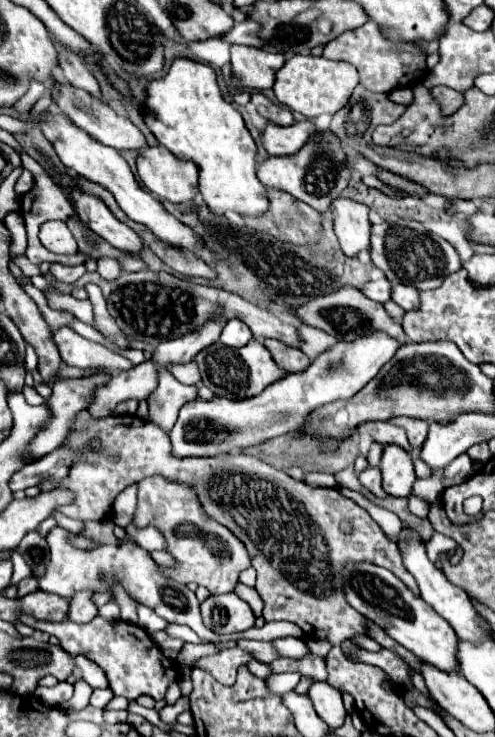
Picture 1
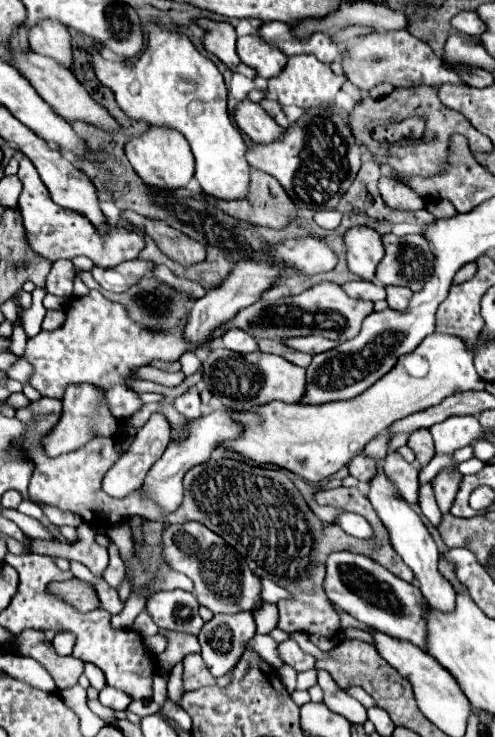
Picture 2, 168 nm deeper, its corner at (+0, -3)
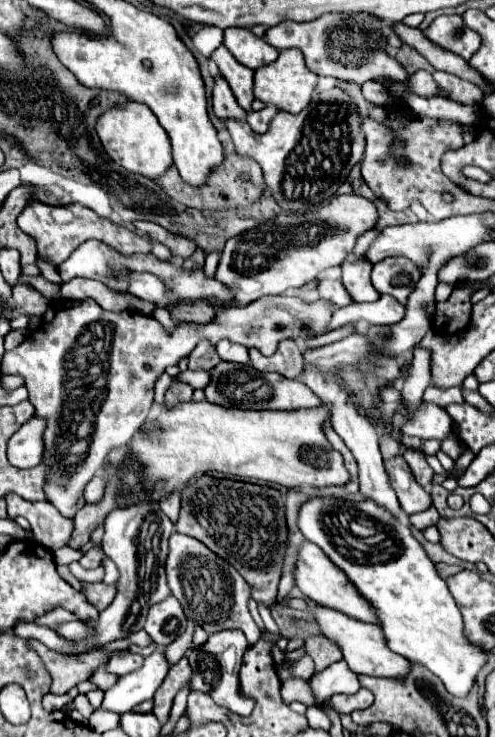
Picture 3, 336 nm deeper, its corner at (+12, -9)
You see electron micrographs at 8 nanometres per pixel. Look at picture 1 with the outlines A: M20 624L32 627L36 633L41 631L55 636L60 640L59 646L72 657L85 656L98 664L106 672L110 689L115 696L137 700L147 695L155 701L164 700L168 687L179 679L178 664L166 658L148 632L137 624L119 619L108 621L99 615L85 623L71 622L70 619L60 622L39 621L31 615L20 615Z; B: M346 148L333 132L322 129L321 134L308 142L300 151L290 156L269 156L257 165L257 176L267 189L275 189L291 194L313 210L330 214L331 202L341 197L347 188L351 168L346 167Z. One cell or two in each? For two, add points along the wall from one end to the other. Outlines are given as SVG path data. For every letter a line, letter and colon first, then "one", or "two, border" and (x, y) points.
A: one
B: one

